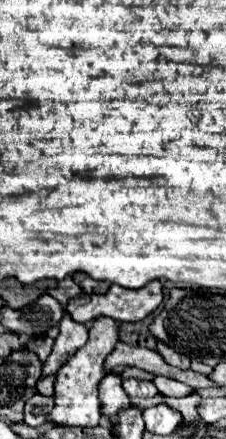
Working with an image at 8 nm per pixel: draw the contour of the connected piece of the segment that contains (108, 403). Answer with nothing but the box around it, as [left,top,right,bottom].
[99,375,131,423]

